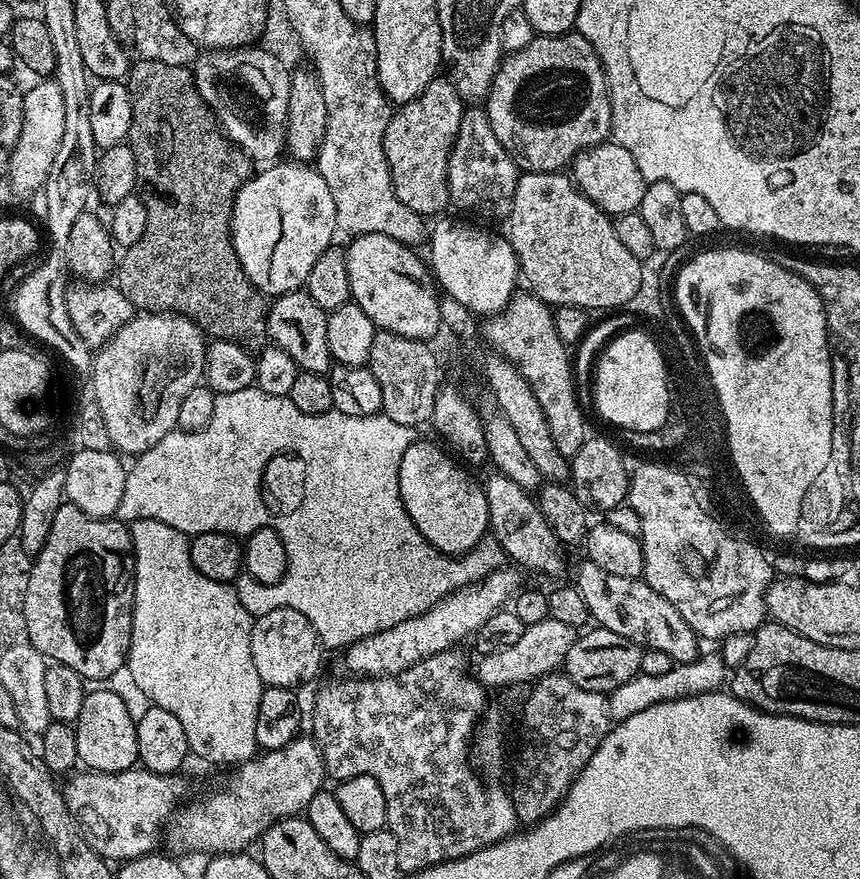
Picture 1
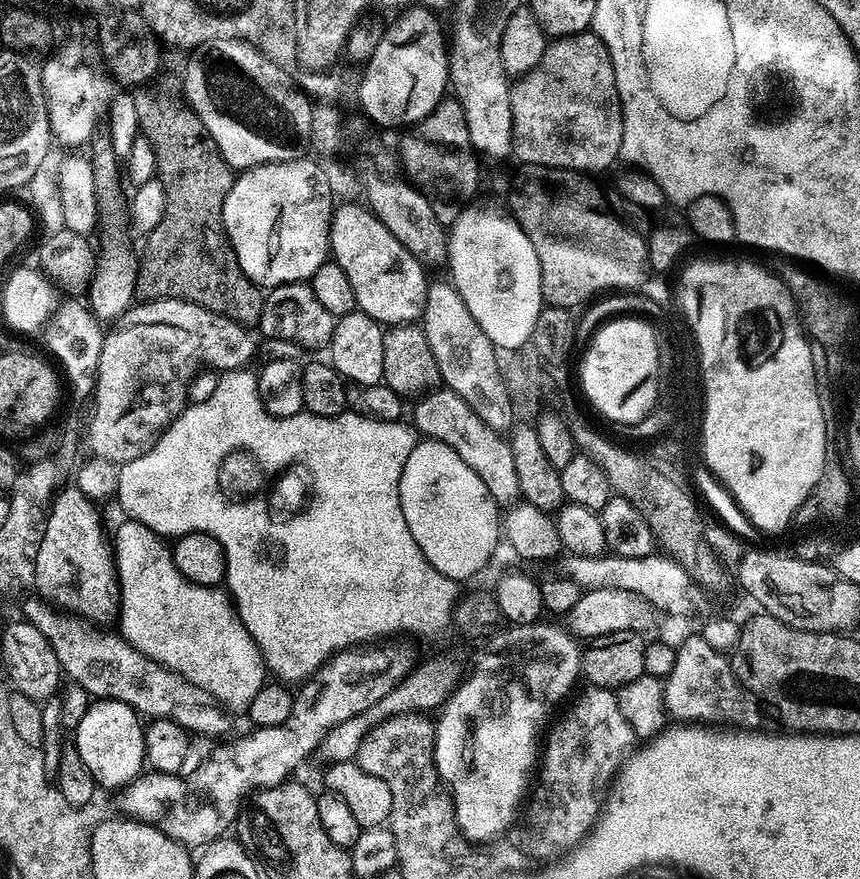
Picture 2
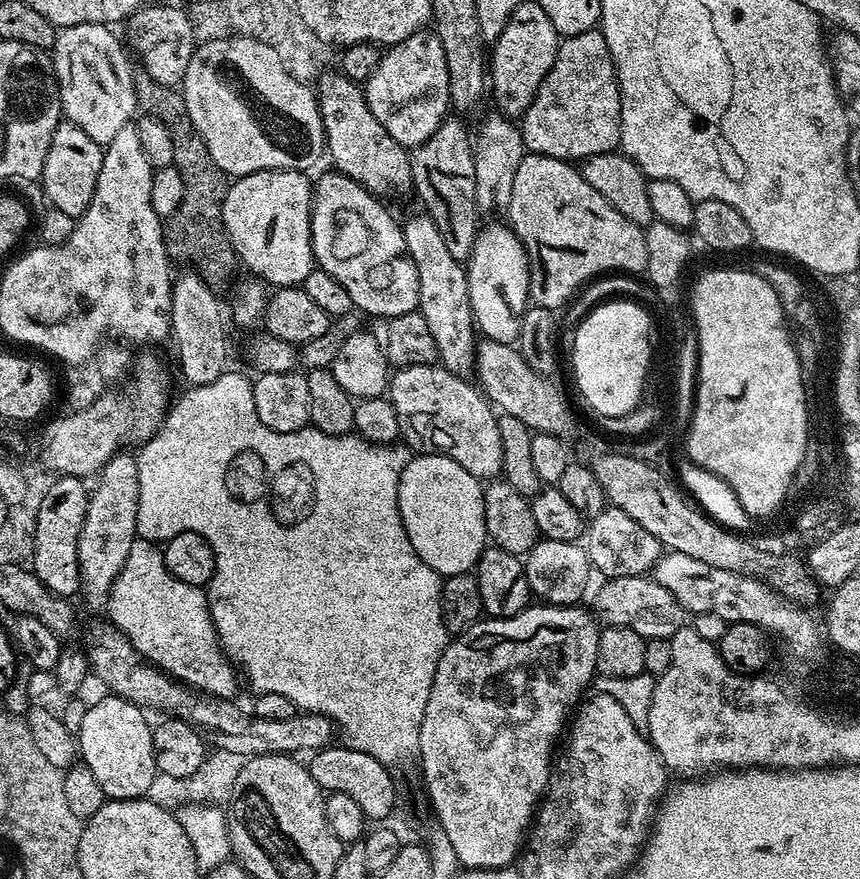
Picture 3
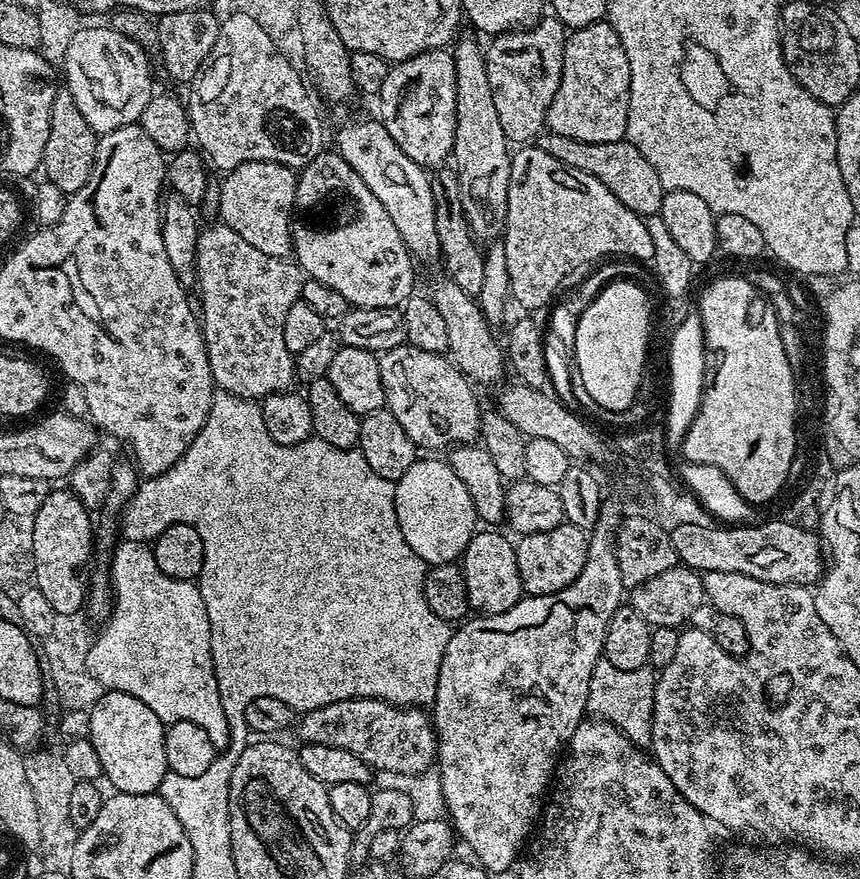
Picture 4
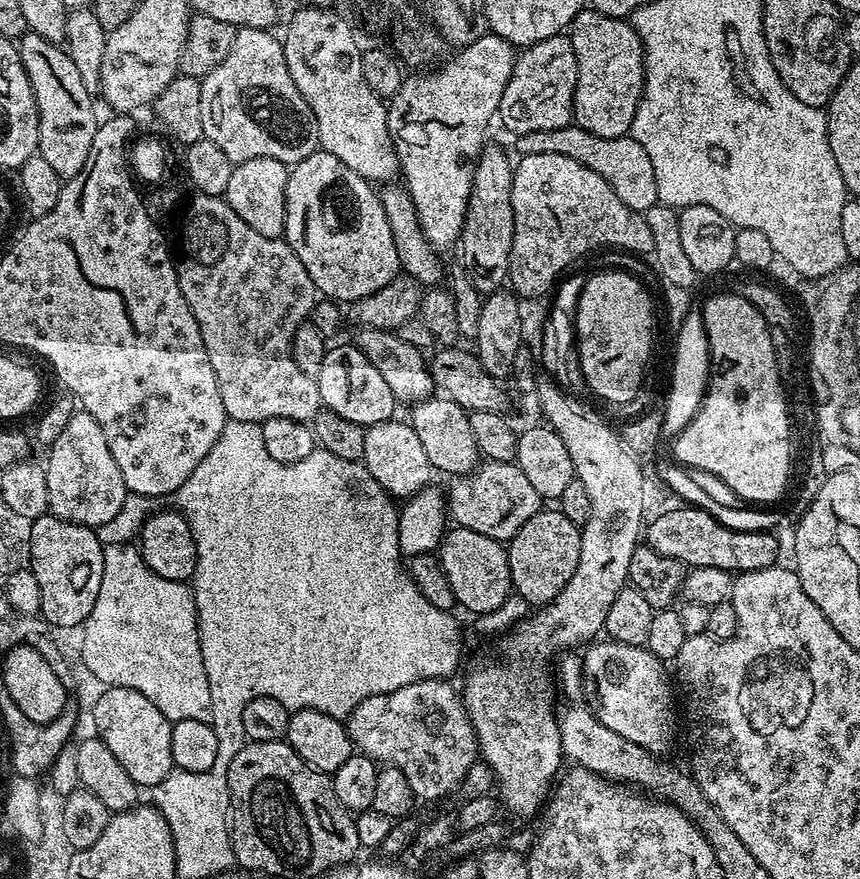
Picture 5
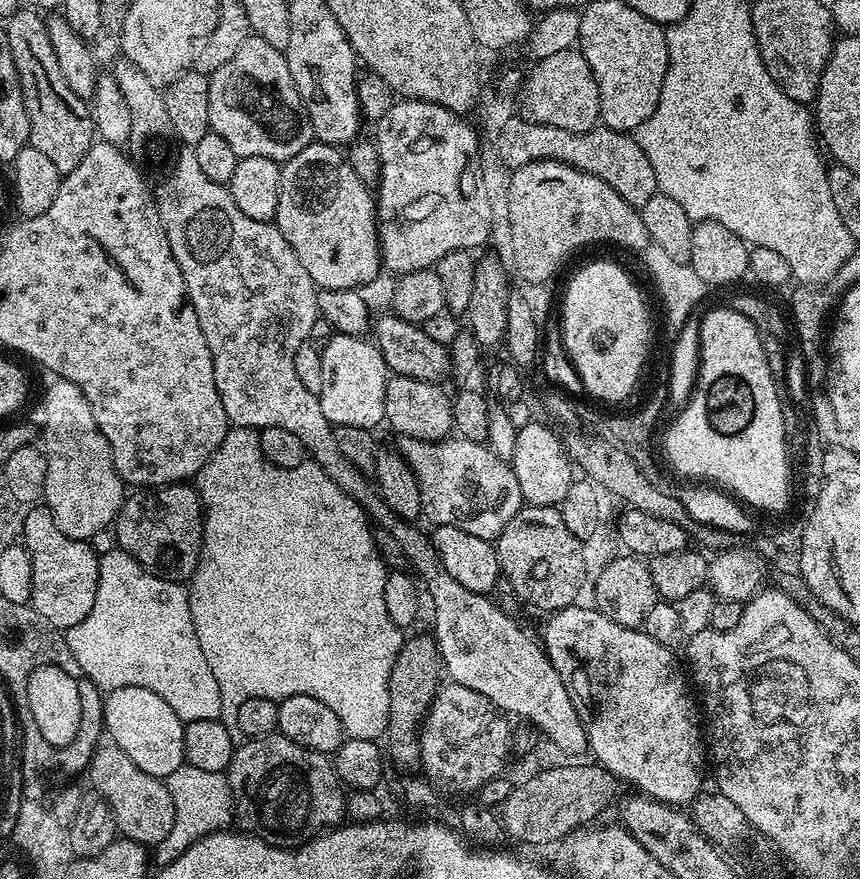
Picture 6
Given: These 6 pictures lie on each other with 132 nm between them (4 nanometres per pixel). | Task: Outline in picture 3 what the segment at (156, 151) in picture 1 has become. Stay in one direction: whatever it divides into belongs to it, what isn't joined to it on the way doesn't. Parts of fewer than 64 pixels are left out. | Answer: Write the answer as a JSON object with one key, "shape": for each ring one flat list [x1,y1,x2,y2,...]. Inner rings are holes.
{"shape":[[139,71,134,78,136,102,141,113,158,118,168,127,174,138,174,166,182,174,182,206,167,217,164,242,173,261,191,266,208,285,224,284,238,269,238,257,232,249,228,231,224,228,222,206,228,193,230,177,210,158,206,142,190,122,184,97,176,88,164,88,154,83,146,73]]}

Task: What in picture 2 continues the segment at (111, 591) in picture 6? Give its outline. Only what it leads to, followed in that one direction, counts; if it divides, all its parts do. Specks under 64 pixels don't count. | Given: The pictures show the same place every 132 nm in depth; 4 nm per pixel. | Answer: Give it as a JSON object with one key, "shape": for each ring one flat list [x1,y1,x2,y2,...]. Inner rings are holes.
{"shape":[[127,518,121,521,116,528,116,536,114,532,114,555,116,571,120,577,118,628,124,639,133,644,143,656,204,690,229,713,243,713,250,702,254,702,254,694,258,694,258,690,266,682,266,665,260,647,236,612,232,597,223,587,207,588,187,580,178,566,174,566,172,549,165,537,150,530,150,526,142,526,142,522]]}

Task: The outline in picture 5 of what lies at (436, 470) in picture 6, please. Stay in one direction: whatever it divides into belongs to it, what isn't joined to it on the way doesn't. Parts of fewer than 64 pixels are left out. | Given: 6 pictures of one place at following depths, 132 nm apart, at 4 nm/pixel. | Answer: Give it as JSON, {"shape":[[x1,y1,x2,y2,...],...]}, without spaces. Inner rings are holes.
{"shape":[[489,460,481,463,475,472,459,477,457,484,460,485,456,493,447,497,447,511,451,519,461,528,486,534,486,538,507,542,542,510,538,490,534,490,534,485,514,462,507,464]]}

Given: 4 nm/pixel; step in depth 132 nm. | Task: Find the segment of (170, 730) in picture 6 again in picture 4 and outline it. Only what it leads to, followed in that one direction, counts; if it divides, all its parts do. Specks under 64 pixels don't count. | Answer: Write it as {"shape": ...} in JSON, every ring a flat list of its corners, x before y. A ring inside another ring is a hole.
{"shape":[[105,691,93,704,89,713,89,734,98,762,102,762,103,779,109,780,115,791,126,794,150,794,159,789,162,778,168,773,164,729,158,714,138,702,130,694]]}

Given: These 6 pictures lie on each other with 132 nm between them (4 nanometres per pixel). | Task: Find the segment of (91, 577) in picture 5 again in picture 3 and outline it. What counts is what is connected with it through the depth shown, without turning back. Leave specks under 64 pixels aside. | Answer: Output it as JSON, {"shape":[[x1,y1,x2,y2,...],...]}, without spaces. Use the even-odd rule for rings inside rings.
{"shape":[[57,475,50,490,42,498,36,515,36,537,34,538,33,556,30,561,31,571,38,579,57,594,69,594,77,591,80,578,78,540,86,518,89,489,84,489,85,481,78,476]]}

